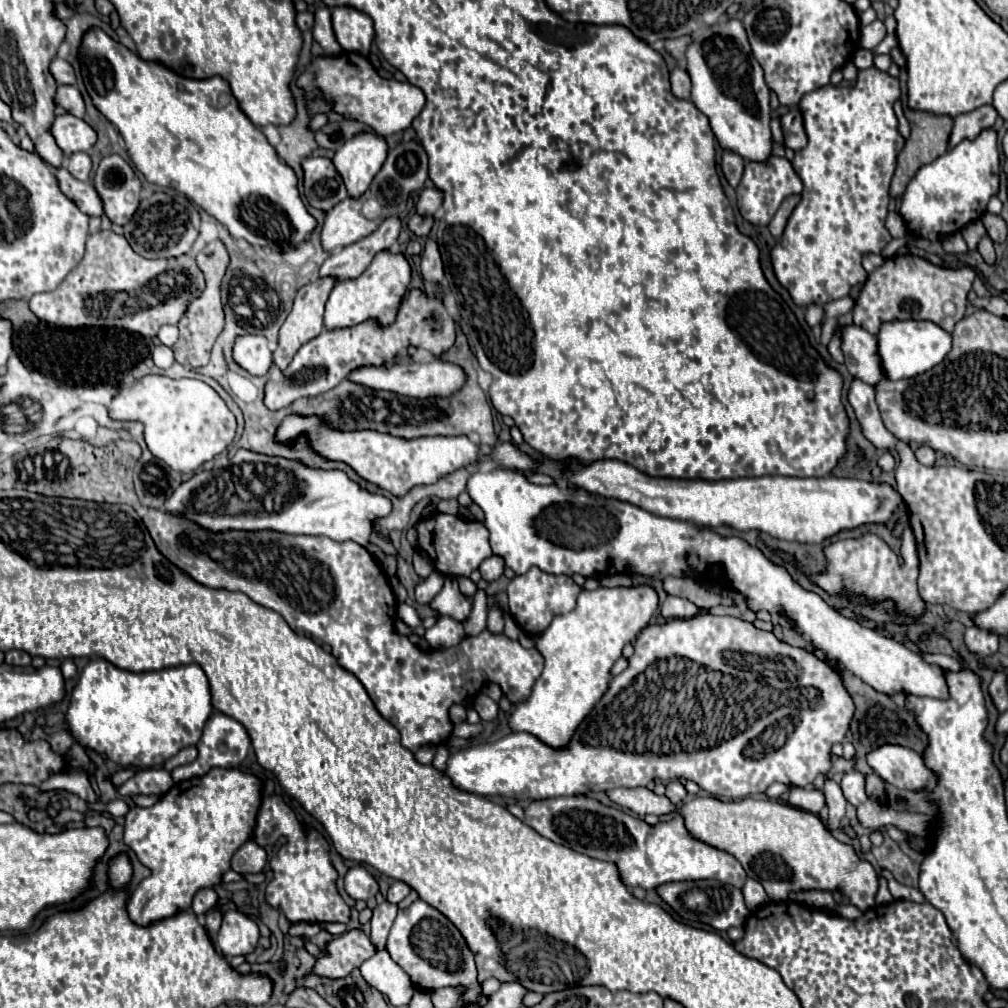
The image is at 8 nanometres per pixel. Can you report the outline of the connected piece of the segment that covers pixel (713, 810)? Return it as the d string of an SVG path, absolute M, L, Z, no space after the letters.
M695 796L679 812L685 818L687 830L695 838L733 854L745 868L747 876L761 882L761 886L765 888L767 896L773 902L785 902L791 892L807 892L807 890L837 892L839 890L849 900L849 904L857 906L861 912L875 906L875 894L877 894L875 868L867 860L859 858L851 844L843 844L837 838L833 838L831 832L819 820L819 816L811 812L769 798L761 798L761 800L743 798L739 802L721 802L711 796Z

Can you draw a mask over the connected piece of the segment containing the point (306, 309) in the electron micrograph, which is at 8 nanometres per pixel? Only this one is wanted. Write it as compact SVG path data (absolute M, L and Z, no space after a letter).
M327 276L327 278L319 278L319 280L309 282L309 284L305 284L303 288L299 288L299 292L297 292L297 296L295 296L293 310L291 310L291 314L287 316L285 324L281 326L279 346L277 346L277 350L273 352L273 362L275 362L281 370L287 368L287 364L289 364L291 358L293 358L293 354L295 354L305 342L309 342L311 338L315 338L315 336L321 334L321 328L323 328L323 308L325 308L325 302L327 302L327 298L329 298L333 286L335 286L335 278L333 278L333 276Z

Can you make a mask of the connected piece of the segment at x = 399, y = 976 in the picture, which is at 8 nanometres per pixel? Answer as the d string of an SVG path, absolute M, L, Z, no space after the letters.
M377 950L375 956L361 964L359 970L373 988L389 998L393 1006L403 1006L409 1002L413 994L413 982L409 974L397 962L393 962L387 950Z

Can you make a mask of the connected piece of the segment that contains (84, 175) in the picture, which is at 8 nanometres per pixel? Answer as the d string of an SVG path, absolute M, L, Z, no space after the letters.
M75 152L67 160L67 170L77 180L87 180L91 172L91 158L85 152Z

